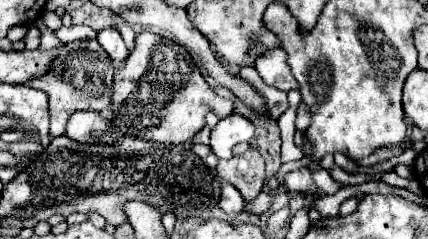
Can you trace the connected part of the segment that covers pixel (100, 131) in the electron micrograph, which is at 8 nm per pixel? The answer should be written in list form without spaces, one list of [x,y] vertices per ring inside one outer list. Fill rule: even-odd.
[[[74,112],[66,124],[66,136],[80,144],[116,144],[116,140],[124,138],[100,112]]]

